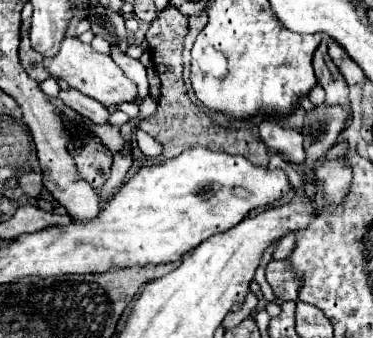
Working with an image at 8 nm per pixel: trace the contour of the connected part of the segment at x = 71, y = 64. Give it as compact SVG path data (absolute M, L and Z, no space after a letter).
M69 35L63 39L61 51L59 51L59 55L55 55L55 59L45 57L45 67L53 77L63 77L71 87L93 97L95 101L103 103L105 107L137 101L137 85L125 77L123 69L111 59L111 55L97 53L97 51L93 51L91 45L85 45L79 39L73 39Z

